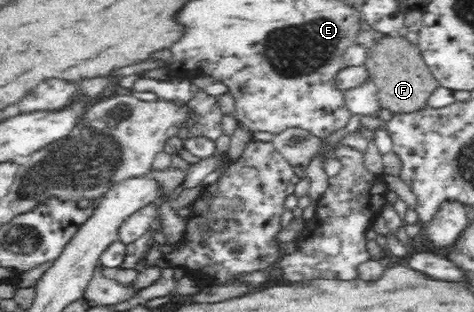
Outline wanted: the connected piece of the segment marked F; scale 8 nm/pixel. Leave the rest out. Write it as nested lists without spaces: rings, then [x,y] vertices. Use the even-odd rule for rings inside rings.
[[[396,34],[388,35],[369,48],[365,65],[368,74],[371,74],[378,85],[377,97],[387,115],[422,110],[433,91],[440,86],[425,63],[421,50],[415,44],[409,43],[405,37]]]

